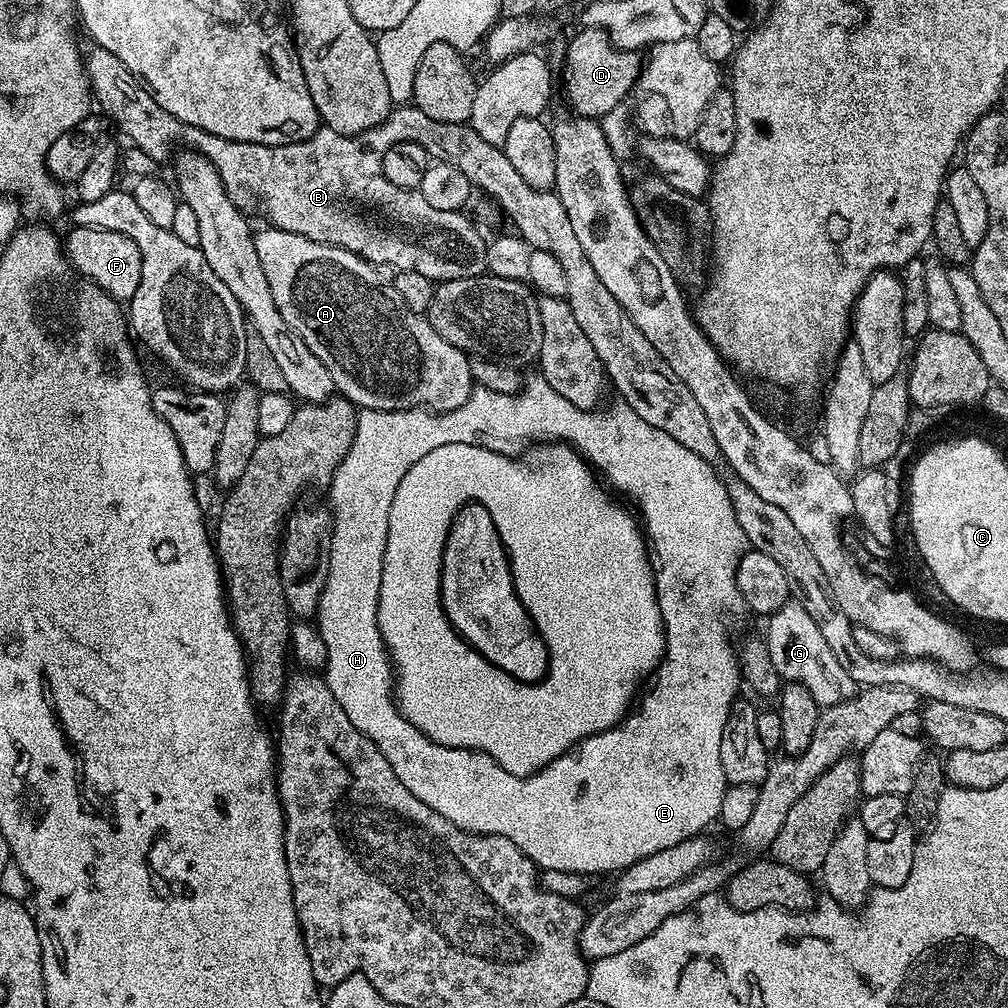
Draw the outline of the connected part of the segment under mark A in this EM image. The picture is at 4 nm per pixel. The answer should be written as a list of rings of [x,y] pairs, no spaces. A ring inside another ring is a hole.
[[[275,226],[267,227],[261,232],[259,229],[255,233],[255,238],[258,262],[262,264],[262,274],[266,276],[266,282],[270,284],[270,294],[274,294],[274,306],[278,310],[278,314],[282,314],[282,318],[286,320],[286,326],[290,326],[292,333],[298,338],[302,338],[302,342],[306,342],[306,346],[310,346],[310,351],[318,358],[318,362],[322,362],[322,366],[326,366],[326,370],[330,370],[330,378],[339,395],[356,405],[357,409],[369,408],[383,412],[407,412],[409,410],[449,412],[450,410],[458,410],[458,406],[465,404],[474,387],[472,371],[468,365],[469,353],[465,352],[463,348],[456,348],[450,342],[446,342],[446,338],[442,338],[442,334],[438,334],[432,329],[421,313],[410,310],[410,306],[406,306],[406,302],[402,302],[402,294],[398,294],[395,283],[388,281],[387,284],[376,273],[379,271],[373,265],[363,260],[361,256],[347,252],[345,248],[338,248],[334,244],[319,244],[313,240],[307,240],[304,236],[287,232]]]

